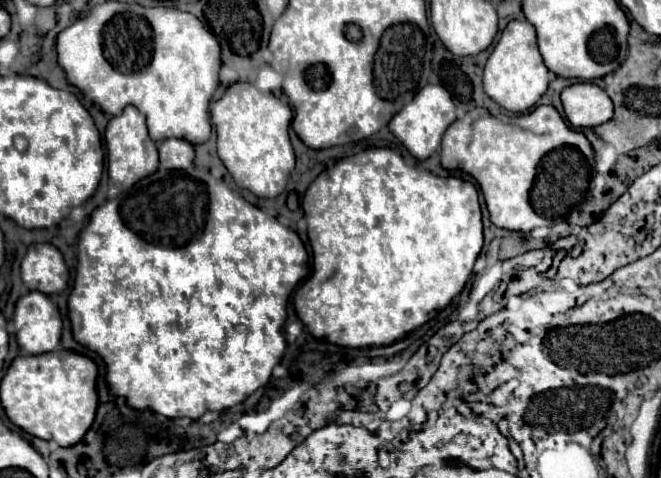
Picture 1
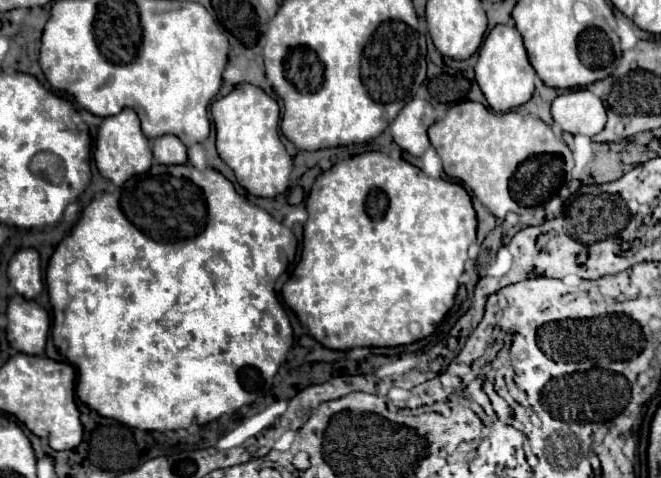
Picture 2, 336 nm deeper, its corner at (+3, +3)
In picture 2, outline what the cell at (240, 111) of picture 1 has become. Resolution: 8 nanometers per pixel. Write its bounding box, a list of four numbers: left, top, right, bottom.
[210,84,292,198]

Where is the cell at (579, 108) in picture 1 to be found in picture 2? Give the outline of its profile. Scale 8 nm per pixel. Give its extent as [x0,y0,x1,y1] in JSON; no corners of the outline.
[552,90,606,136]

